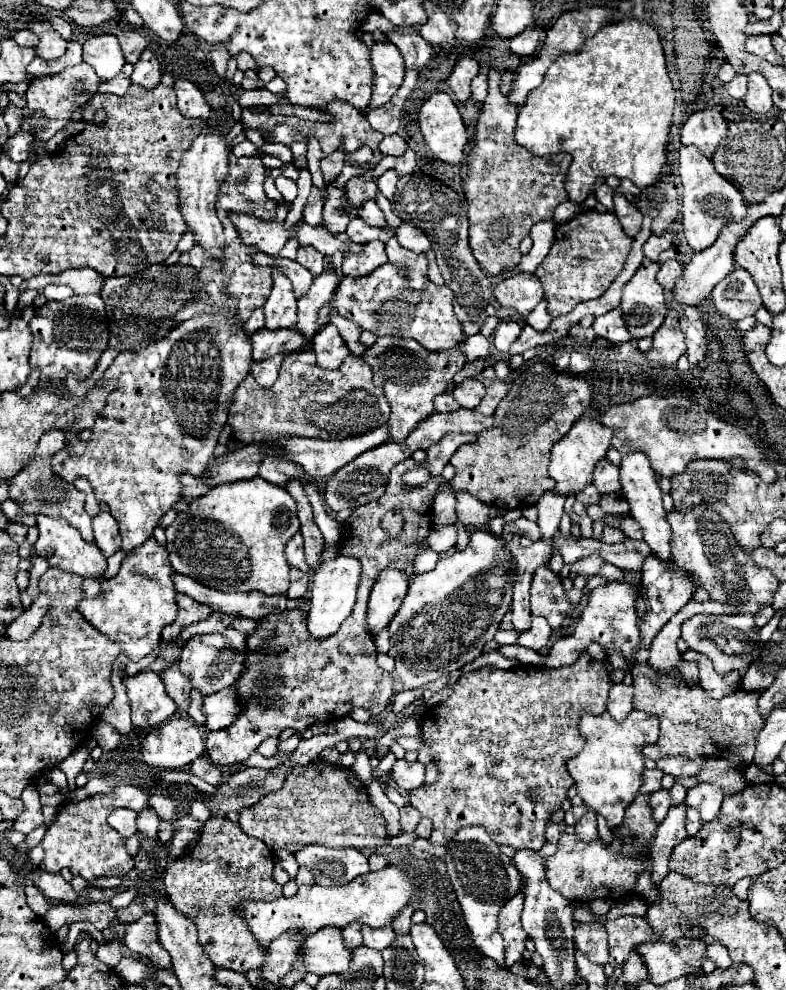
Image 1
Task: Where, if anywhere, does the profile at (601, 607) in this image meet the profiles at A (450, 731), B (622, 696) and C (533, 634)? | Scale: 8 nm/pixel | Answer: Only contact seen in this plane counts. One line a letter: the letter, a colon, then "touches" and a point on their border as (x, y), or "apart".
A: touches (553, 667)
B: apart
C: touches (527, 647)

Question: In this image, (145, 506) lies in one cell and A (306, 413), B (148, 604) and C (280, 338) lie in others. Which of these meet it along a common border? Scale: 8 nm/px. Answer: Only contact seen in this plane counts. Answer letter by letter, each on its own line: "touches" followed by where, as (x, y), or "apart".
A: touches (232, 398)
B: touches (137, 546)
C: touches (251, 346)

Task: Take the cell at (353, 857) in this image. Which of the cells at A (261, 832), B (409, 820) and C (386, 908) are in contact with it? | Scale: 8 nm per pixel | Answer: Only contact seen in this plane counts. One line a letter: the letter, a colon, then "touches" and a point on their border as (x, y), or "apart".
A: touches (330, 847)
B: apart
C: touches (340, 884)

